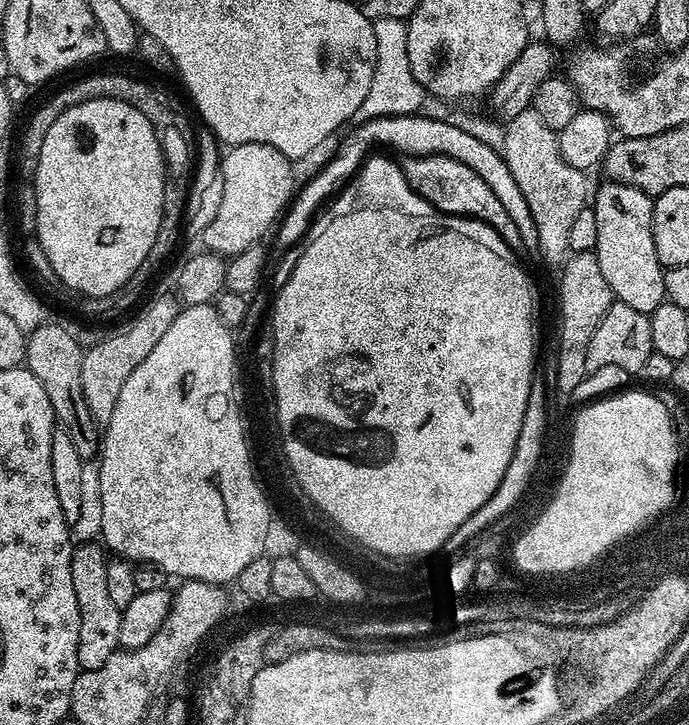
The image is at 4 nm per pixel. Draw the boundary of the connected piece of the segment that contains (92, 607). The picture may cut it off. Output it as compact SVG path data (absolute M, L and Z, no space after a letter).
M77 543L70 558L70 579L74 582L74 598L78 598L78 662L83 670L98 670L120 648L118 622L122 609L114 606L106 582L109 557L99 543Z

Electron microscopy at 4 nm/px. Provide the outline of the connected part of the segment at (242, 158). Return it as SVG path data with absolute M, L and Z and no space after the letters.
M238 144L227 151L220 164L220 201L212 221L204 228L203 247L231 258L252 244L260 244L263 236L273 231L293 199L297 184L292 177L293 161L274 150L274 146Z

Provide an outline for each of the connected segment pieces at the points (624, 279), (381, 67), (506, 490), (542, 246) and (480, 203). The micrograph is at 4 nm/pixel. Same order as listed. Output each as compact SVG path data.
M604 182L597 192L595 189L590 204L598 218L598 242L594 251L613 297L619 303L649 314L665 301L665 267L658 258L658 250L654 250L653 203L653 197L634 186Z
M382 18L372 23L375 40L375 70L374 78L370 82L370 92L366 94L355 114L353 123L364 123L378 117L405 116L417 113L426 93L424 88L413 76L410 70L409 51L406 50L407 23L400 19Z
M536 378L536 379L533 379L533 381L532 381L532 389L530 390L530 394L528 395L528 405L526 406L526 414L522 418L522 426L518 430L518 442L514 446L514 454L510 458L510 466L506 466L506 474L502 478L502 482L498 486L498 490L494 490L494 494L492 495L492 497L490 497L490 499L485 504L483 504L482 507L479 510L477 510L477 512L475 512L475 514L473 514L473 516L471 516L470 518L466 518L466 522L462 522L462 526L458 526L454 530L454 534L448 539L448 543L446 545L447 551L450 550L450 551L452 551L452 554L456 554L456 553L459 553L461 550L467 549L469 547L469 545L471 545L473 543L473 541L475 541L477 539L477 537L479 537L481 534L488 532L488 531L486 531L487 528L490 527L491 524L494 523L495 520L499 518L499 516L506 515L507 512L510 511L511 508L514 507L515 504L519 502L520 495L522 495L523 492L527 490L528 483L531 482L532 475L535 474L536 467L538 467L540 464L540 455L542 455L544 452L544 423L546 423L547 420L548 420L548 392L546 389L544 389L544 384L542 381L540 381L540 378Z
M531 110L522 114L514 114L512 120L504 127L504 141L498 144L506 166L510 166L510 174L514 174L514 182L518 182L518 190L526 198L526 206L530 206L530 214L534 214L534 226L538 234L538 256L550 263L559 265L568 259L570 253L570 230L576 215L589 203L590 188L583 171L570 166L560 156L560 141L557 133L552 131L538 114Z
M405 156L399 161L399 165L409 186L423 200L430 202L430 206L451 216L480 220L498 233L509 252L524 252L522 234L518 234L510 214L506 214L506 209L502 207L502 202L498 202L494 190L490 190L490 186L486 186L486 182L482 182L482 178L478 178L478 174L470 170L470 166L449 156Z

